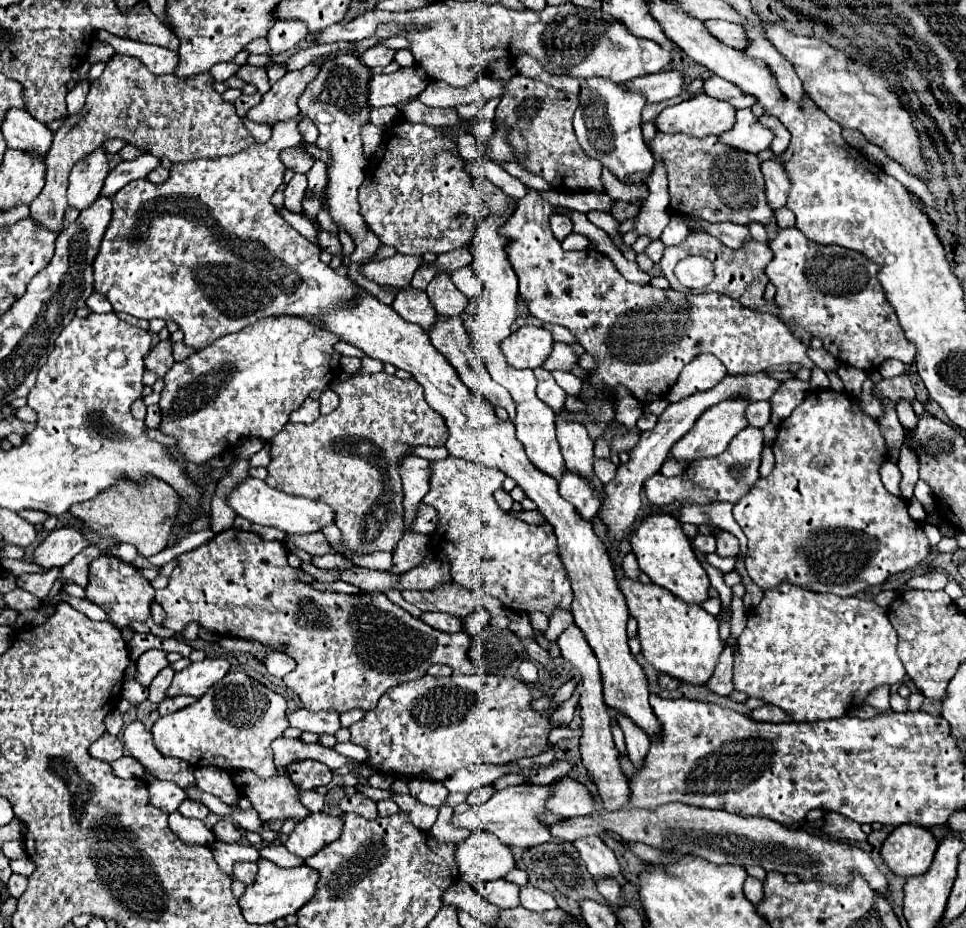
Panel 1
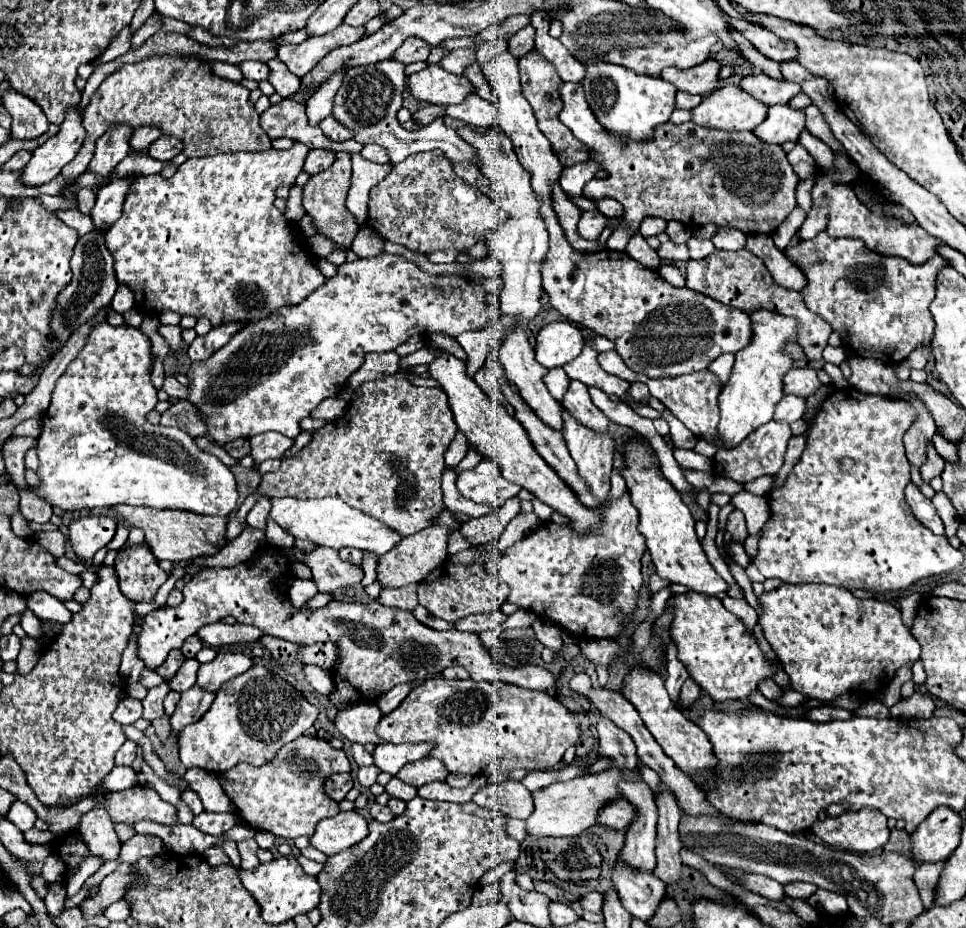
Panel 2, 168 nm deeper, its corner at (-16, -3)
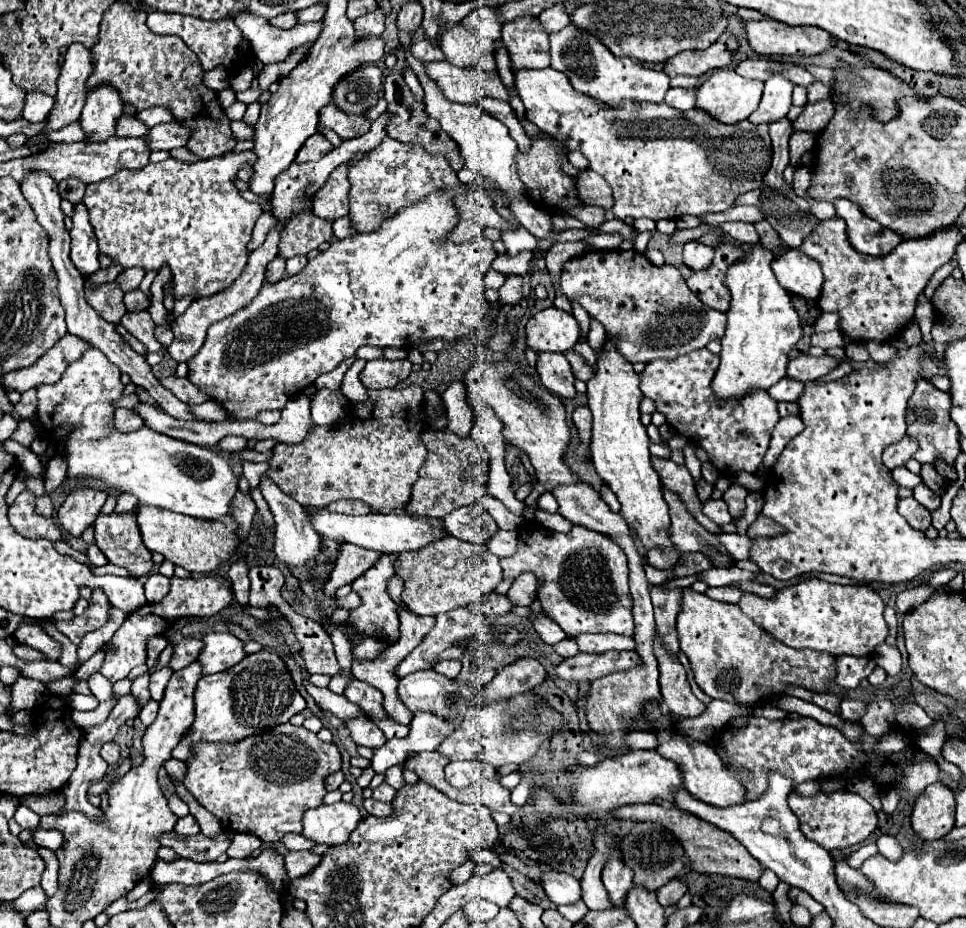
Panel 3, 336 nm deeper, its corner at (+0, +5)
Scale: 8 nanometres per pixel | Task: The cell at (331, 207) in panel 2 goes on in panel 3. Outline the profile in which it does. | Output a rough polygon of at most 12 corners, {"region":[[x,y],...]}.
{"region":[[312,210],[280,234],[278,256],[308,254],[332,238],[332,220]]}

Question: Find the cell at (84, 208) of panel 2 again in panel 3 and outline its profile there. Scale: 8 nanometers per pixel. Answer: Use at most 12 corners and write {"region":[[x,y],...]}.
{"region":[[78,178],[58,184],[64,200],[78,204],[84,196],[86,184]]}

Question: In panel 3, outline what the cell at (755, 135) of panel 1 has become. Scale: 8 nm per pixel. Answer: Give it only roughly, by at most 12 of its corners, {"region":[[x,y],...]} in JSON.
{"region":[[784,76],[768,78],[762,102],[748,120],[770,124],[792,106]]}

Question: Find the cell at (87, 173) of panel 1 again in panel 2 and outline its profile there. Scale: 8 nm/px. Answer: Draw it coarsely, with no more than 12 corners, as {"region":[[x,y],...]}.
{"region":[[112,126],[98,138],[88,166],[108,178],[128,156],[128,126]]}

